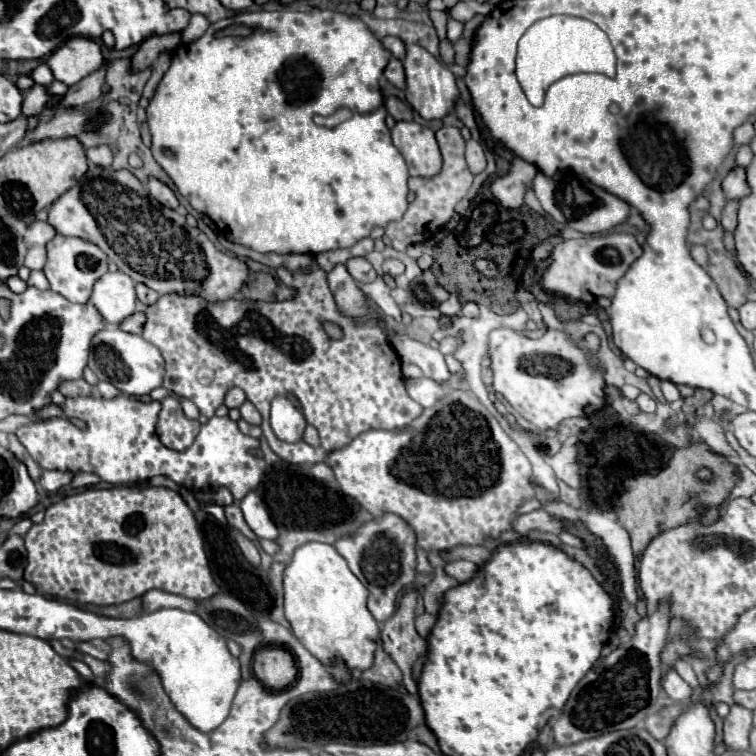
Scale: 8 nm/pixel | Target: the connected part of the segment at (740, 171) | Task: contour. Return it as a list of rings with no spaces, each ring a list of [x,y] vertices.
[[[734,168],[722,182],[722,190],[726,198],[744,198],[750,194],[750,186],[746,182],[744,168]]]

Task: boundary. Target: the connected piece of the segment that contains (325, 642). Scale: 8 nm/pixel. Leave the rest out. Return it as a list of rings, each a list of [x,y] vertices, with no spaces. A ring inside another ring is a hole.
[[[308,542],[296,548],[292,562],[284,570],[284,610],[286,620],[294,636],[304,644],[304,648],[316,656],[324,666],[334,666],[336,662],[344,662],[348,670],[368,670],[374,664],[374,652],[378,646],[380,628],[374,616],[366,608],[368,590],[366,586],[348,570],[348,564],[338,554],[338,550],[330,544]]]

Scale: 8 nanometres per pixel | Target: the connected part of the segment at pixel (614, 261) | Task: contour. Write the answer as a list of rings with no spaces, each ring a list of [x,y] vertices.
[[[604,234],[580,240],[564,240],[552,250],[552,264],[544,272],[542,288],[556,292],[568,300],[596,304],[600,298],[614,298],[616,282],[626,274],[630,264],[642,254],[640,244],[632,234]]]

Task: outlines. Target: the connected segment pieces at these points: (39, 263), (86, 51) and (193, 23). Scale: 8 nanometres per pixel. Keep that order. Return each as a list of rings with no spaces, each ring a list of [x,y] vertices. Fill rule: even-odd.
[[[32,246],[26,254],[26,266],[30,270],[42,270],[46,262],[46,248],[44,246]]]
[[[84,36],[70,38],[64,46],[54,50],[46,60],[46,66],[52,70],[52,76],[66,86],[72,86],[96,72],[104,64],[100,46]]]
[[[198,14],[198,16],[192,16],[190,18],[190,24],[180,32],[180,42],[194,42],[194,40],[198,40],[206,30],[208,30],[208,26],[210,26],[210,22],[202,16],[202,14]]]

